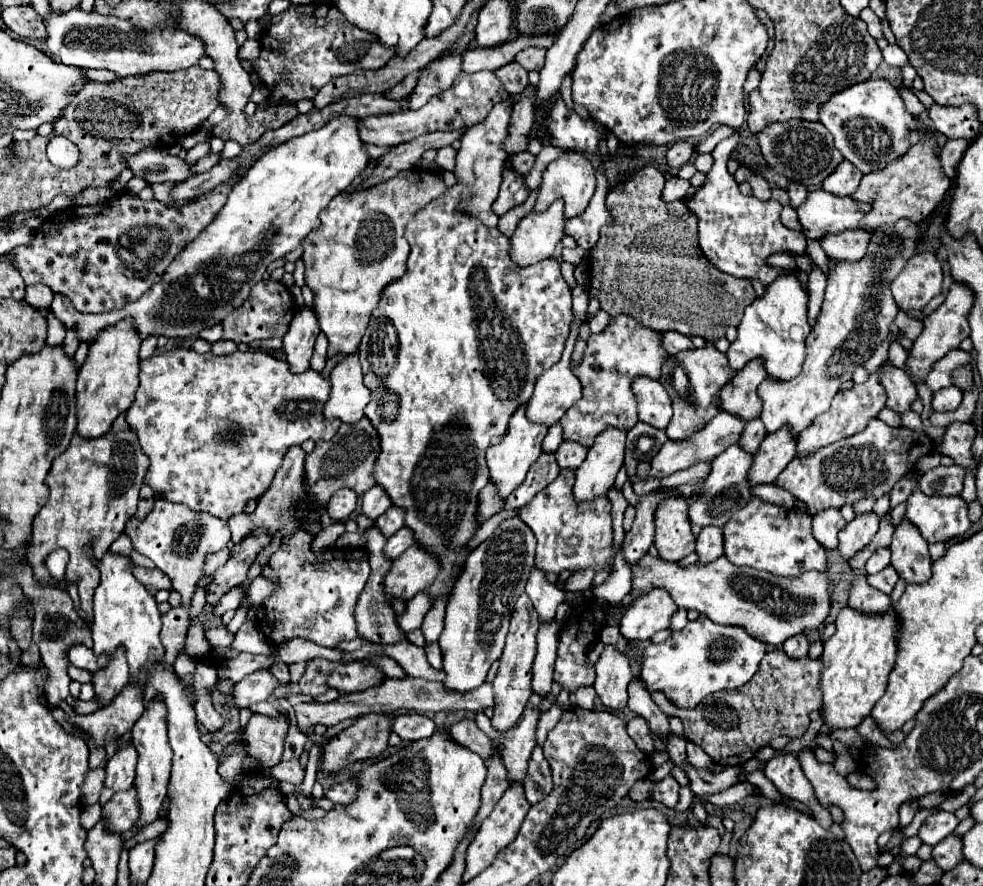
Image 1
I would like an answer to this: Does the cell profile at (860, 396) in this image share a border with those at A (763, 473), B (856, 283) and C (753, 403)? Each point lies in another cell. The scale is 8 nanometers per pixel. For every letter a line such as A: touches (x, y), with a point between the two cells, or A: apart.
A: touches (795, 447)
B: touches (819, 415)
C: apart

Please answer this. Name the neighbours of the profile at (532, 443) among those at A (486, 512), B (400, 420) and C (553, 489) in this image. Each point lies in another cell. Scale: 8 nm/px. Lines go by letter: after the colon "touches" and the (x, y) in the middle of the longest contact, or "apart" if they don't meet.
A: touches (495, 491)
B: touches (486, 462)
C: apart

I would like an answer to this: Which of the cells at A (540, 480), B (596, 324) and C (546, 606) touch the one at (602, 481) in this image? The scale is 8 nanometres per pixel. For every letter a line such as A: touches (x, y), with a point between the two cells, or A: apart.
A: apart
B: apart
C: apart

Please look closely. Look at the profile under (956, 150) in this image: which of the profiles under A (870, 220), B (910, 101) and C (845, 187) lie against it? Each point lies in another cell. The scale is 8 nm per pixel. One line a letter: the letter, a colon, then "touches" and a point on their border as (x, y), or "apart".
A: touches (940, 167)
B: apart
C: apart

